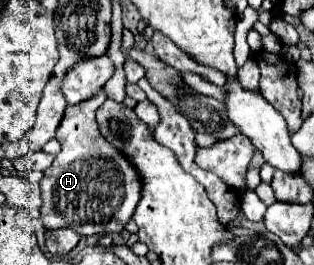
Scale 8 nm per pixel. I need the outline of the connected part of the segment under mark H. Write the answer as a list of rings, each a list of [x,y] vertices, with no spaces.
[[[99,89],[93,97],[65,107],[63,121],[57,129],[61,153],[41,179],[43,205],[39,219],[47,229],[69,227],[79,235],[83,235],[83,229],[123,229],[135,213],[141,199],[141,175],[129,163],[127,155],[117,151],[99,133],[95,111],[105,99],[105,91]]]

